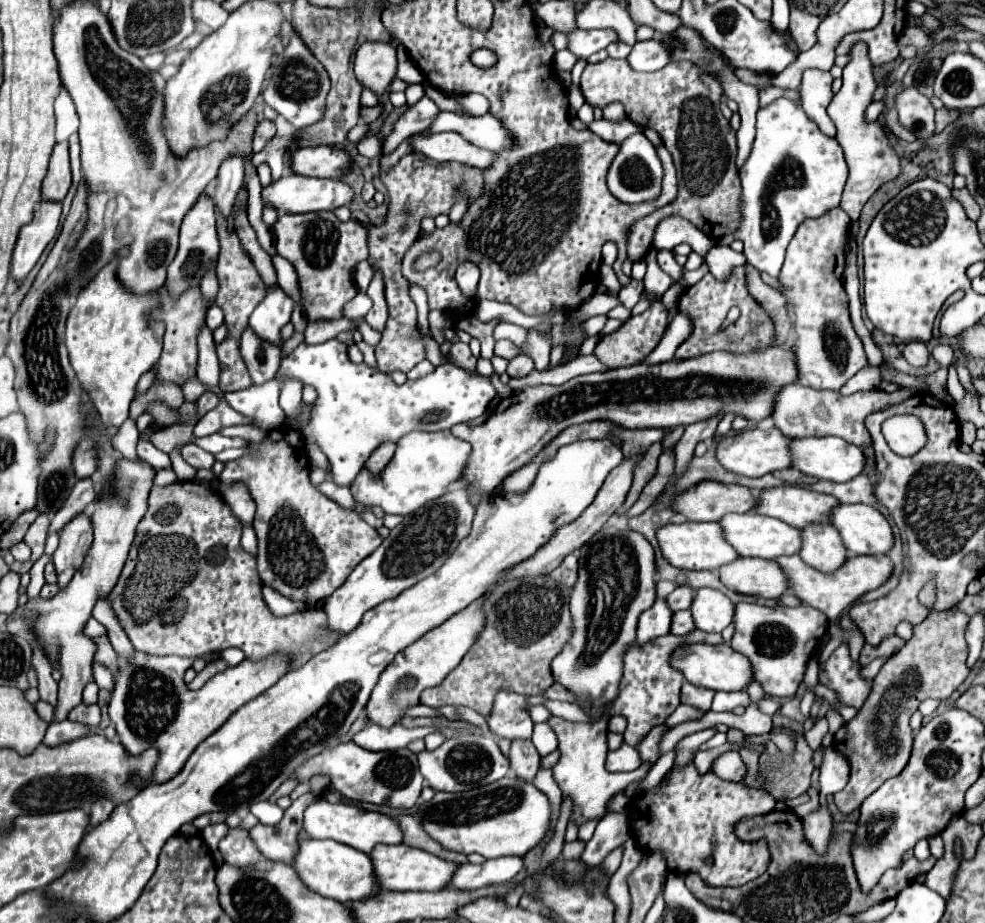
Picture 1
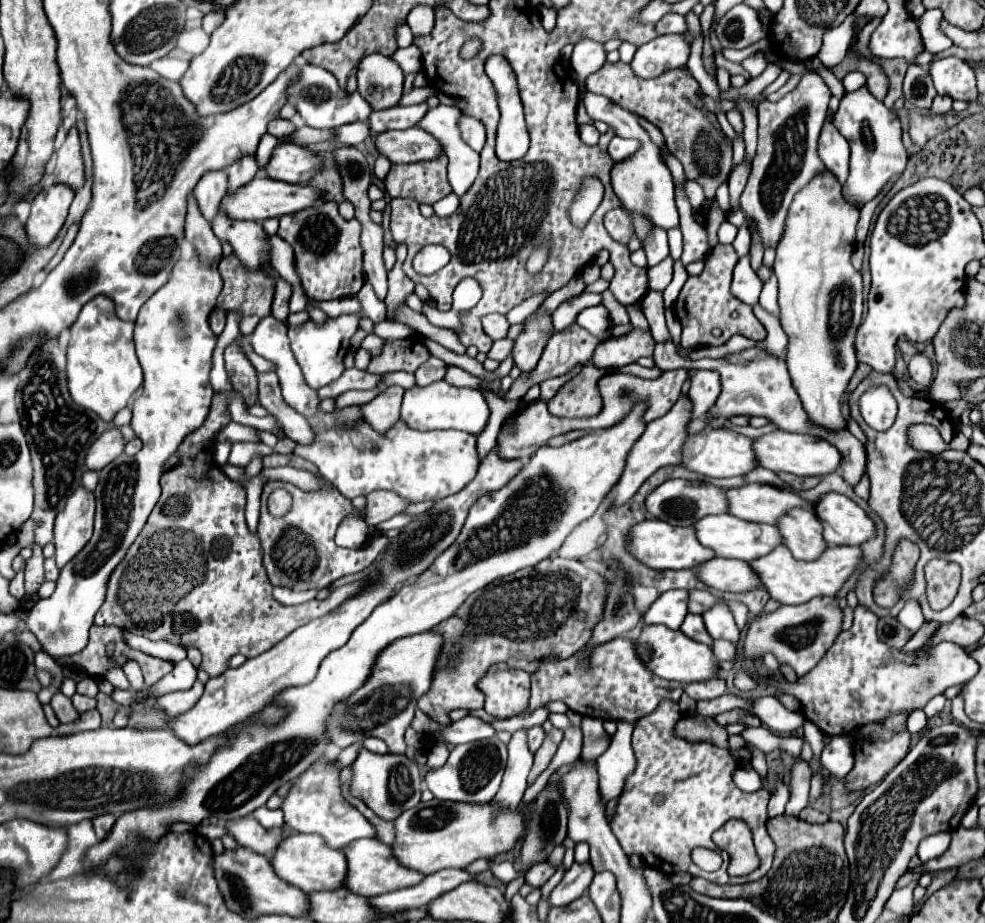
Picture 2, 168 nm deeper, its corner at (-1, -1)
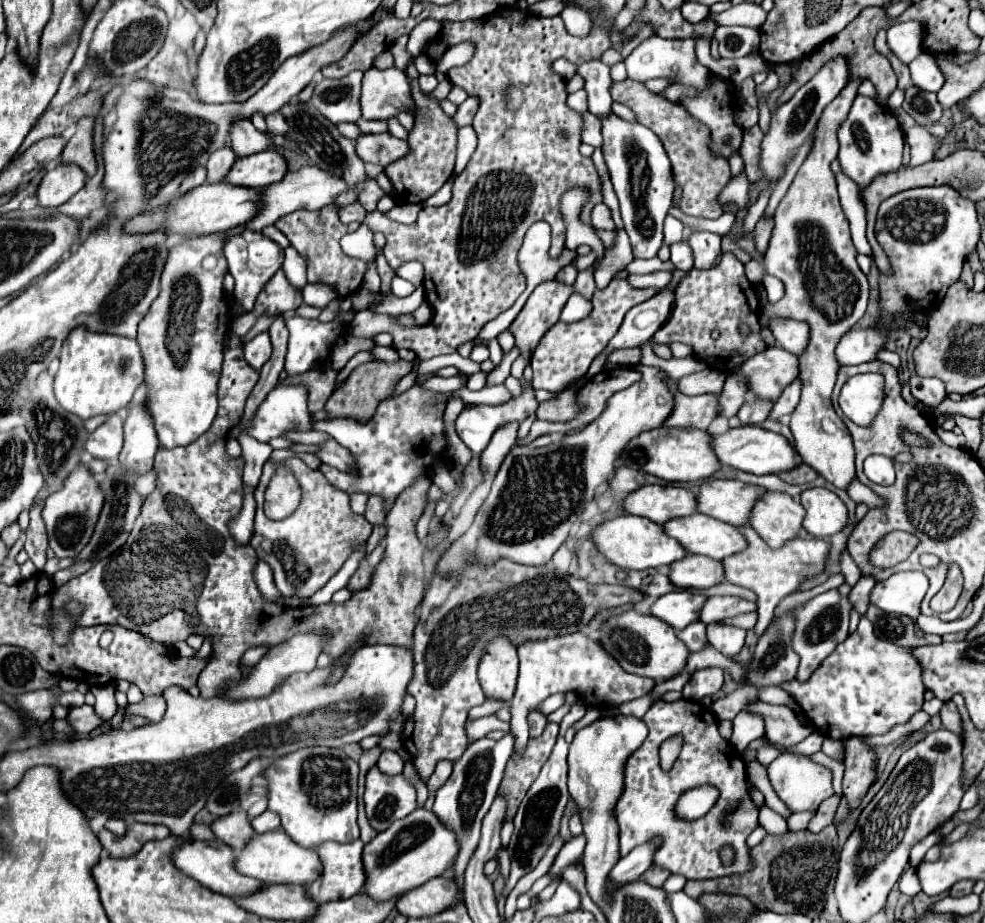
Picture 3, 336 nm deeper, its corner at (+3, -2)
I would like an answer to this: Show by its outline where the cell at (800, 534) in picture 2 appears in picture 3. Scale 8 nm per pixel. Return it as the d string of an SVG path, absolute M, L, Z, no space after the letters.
M771 490L763 492L761 498L757 498L749 514L749 524L771 548L779 548L779 544L797 538L801 522L803 506L789 494Z

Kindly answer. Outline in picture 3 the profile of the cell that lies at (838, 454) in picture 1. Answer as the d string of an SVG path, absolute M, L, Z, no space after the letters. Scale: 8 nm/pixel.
M739 426L739 428L729 428L725 434L715 434L711 436L711 448L717 454L721 464L731 466L735 470L751 472L751 474L777 474L797 466L795 450L787 442L787 438L769 430L763 430L759 426Z

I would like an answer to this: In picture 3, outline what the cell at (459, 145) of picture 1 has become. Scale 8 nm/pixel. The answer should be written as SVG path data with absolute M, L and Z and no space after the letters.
M361 134L355 146L363 162L387 166L407 154L407 142L391 134Z

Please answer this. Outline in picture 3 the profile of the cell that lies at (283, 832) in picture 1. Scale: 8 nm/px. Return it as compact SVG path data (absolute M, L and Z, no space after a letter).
M237 810L237 812L231 812L227 816L215 818L209 828L213 830L217 840L229 844L235 852L239 848L243 848L243 844L247 844L247 840L255 834L255 830L251 828L249 818L245 816L243 810Z

